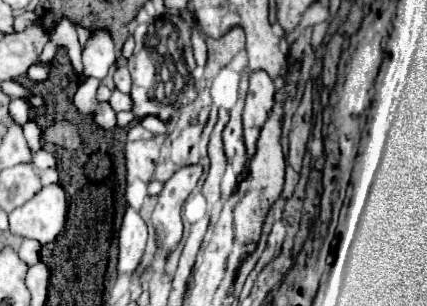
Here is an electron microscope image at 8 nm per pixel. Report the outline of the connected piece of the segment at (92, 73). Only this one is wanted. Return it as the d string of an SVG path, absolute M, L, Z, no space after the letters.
M96 27L90 31L90 37L82 51L82 63L84 63L84 75L96 79L104 79L108 69L116 63L114 43L106 27Z

